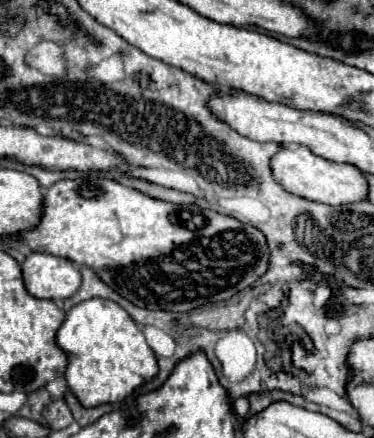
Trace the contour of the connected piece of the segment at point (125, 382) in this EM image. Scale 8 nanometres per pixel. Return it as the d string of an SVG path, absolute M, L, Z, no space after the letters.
M90 299L74 305L56 333L56 345L68 357L64 379L68 379L70 391L84 407L124 403L134 389L142 387L158 373L156 355L148 347L140 327L118 303L108 299Z

